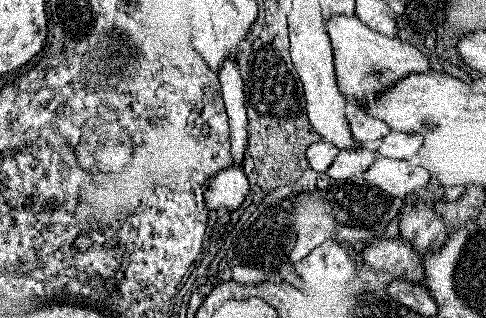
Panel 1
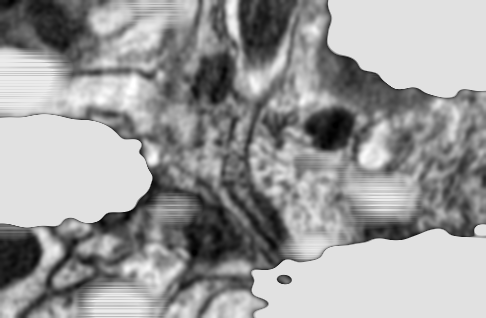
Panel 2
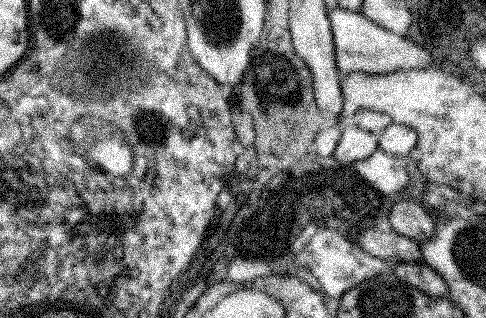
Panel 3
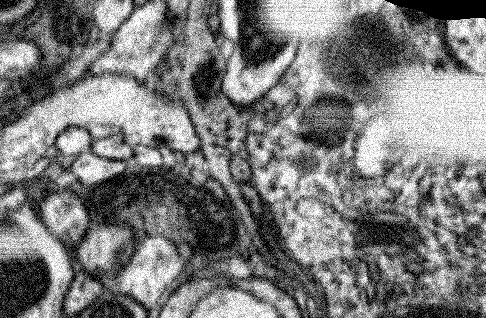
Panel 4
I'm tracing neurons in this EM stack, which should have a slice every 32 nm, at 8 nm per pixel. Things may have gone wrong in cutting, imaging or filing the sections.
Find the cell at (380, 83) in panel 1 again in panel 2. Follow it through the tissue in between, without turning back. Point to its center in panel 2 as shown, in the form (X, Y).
(141, 48)

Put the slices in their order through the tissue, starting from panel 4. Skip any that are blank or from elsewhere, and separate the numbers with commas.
4, 2, 3, 1

